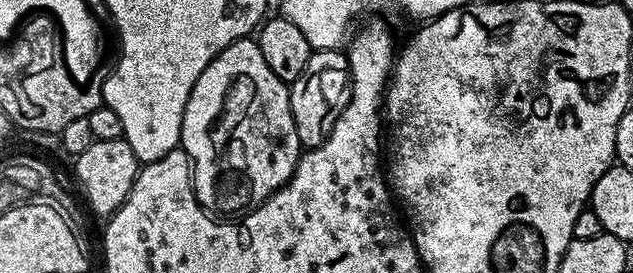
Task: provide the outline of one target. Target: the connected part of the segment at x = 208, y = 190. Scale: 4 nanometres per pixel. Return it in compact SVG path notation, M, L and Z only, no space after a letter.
M258 39L233 42L221 50L221 54L217 54L217 58L213 58L205 70L201 70L201 78L197 78L189 94L189 102L185 102L179 143L191 162L191 184L195 188L195 196L208 210L214 209L214 204L219 200L215 187L219 184L219 176L227 171L231 171L237 179L244 180L243 188L247 193L243 200L247 206L262 204L289 182L301 155L297 126L293 126L291 94L285 81L269 70L265 57L261 55Z

